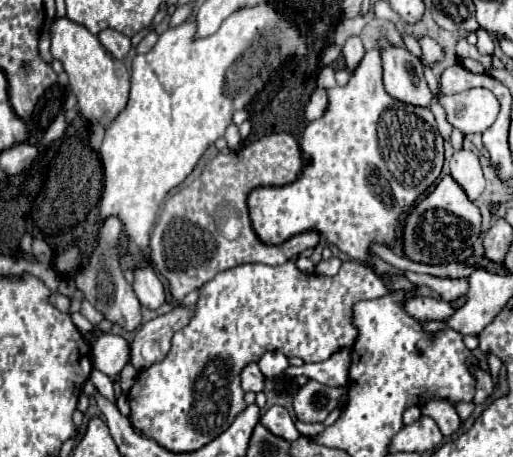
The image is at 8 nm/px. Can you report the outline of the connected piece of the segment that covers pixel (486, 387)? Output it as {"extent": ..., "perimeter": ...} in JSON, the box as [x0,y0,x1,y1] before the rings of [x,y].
{"extent":[473,367,493,405],"perimeter":[[[473,367],[473,373],[475,373],[475,377],[477,377],[477,393],[475,393],[473,403],[475,403],[475,405],[481,405],[487,397],[493,395],[493,381],[491,381],[489,373],[485,373],[485,371],[479,369],[479,367]]]}

